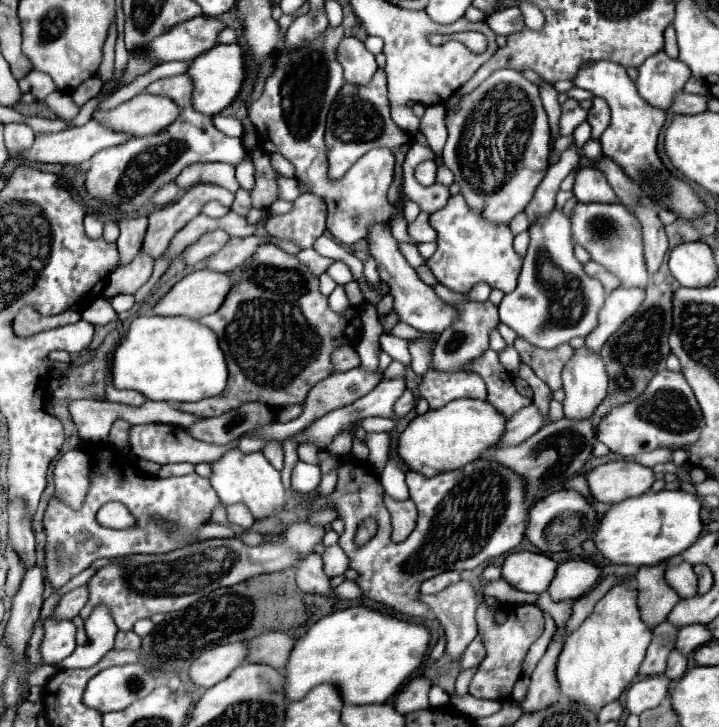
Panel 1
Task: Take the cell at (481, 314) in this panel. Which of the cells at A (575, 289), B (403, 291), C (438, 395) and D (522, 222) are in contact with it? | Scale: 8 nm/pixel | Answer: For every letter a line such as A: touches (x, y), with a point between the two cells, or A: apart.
A: touches (498, 314)
B: touches (452, 321)
C: touches (446, 371)
D: apart

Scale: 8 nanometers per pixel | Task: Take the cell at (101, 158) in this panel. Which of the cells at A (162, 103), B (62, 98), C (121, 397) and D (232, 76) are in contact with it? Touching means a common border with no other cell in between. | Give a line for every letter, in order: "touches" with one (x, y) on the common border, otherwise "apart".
A: touches (170, 123)
B: apart
C: apart
D: touches (190, 98)

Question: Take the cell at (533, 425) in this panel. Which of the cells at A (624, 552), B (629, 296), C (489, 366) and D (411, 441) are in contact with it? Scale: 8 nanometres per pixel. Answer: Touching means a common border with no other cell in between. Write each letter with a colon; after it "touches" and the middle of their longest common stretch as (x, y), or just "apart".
A: apart
B: apart
C: touches (519, 409)
D: touches (503, 433)

